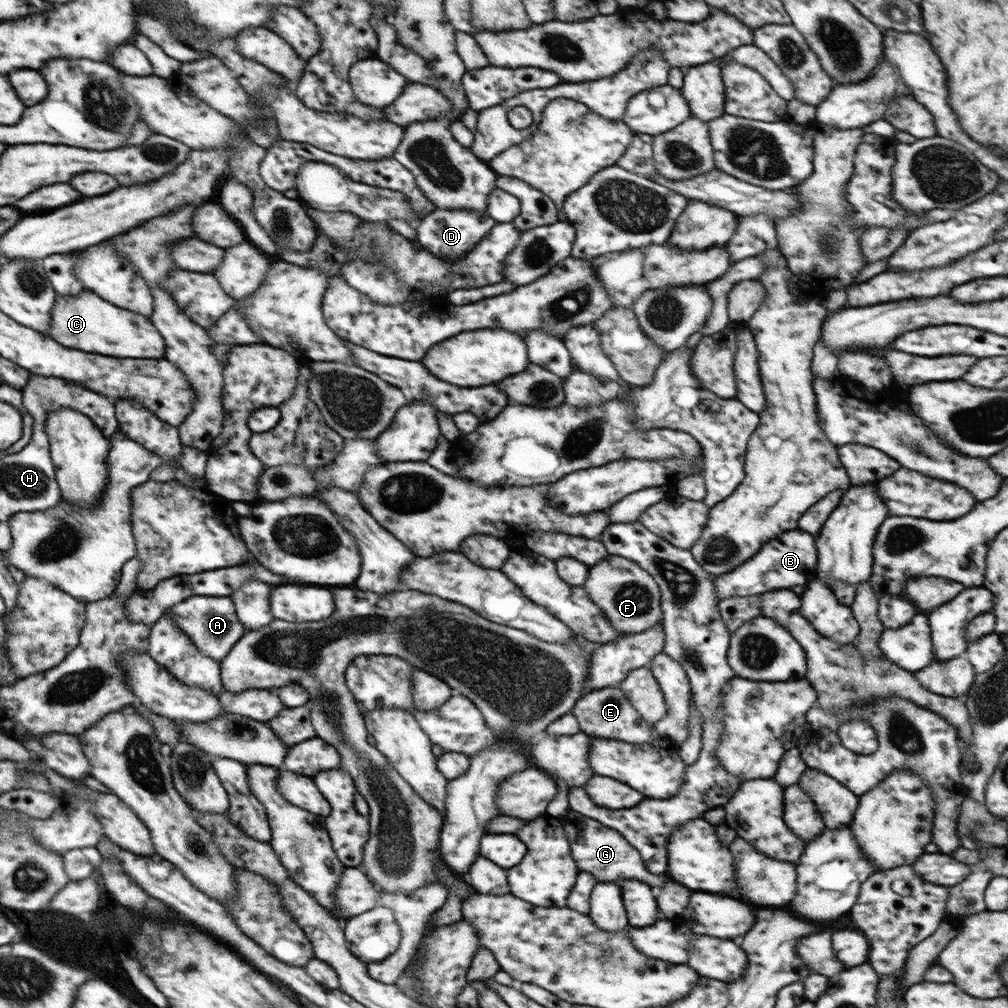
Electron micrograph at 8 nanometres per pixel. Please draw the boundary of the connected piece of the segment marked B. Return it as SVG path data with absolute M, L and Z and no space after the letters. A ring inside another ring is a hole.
M800 528L783 532L769 540L762 549L748 561L715 578L715 596L726 600L732 596L752 596L776 589L790 589L806 585L816 579L818 562L816 536Z

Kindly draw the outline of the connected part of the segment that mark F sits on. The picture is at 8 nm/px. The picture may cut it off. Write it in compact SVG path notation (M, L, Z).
M608 554L589 567L583 587L591 601L601 608L609 623L619 632L643 633L663 620L658 584L648 571L626 558Z

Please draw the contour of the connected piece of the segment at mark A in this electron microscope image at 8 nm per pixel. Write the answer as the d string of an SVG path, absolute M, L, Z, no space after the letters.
M191 596L168 607L164 613L174 618L175 625L178 625L180 631L196 645L202 655L217 661L221 661L233 649L246 631L236 614L231 597Z

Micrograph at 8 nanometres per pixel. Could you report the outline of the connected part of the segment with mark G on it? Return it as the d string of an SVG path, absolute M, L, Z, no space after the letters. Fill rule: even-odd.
M568 810L568 840L572 842L572 858L576 861L579 872L588 872L600 882L616 882L626 879L642 880L654 888L660 888L664 882L662 876L667 874L652 874L646 870L643 860L636 848L632 848L616 830L600 828L600 822L584 818L582 814Z

